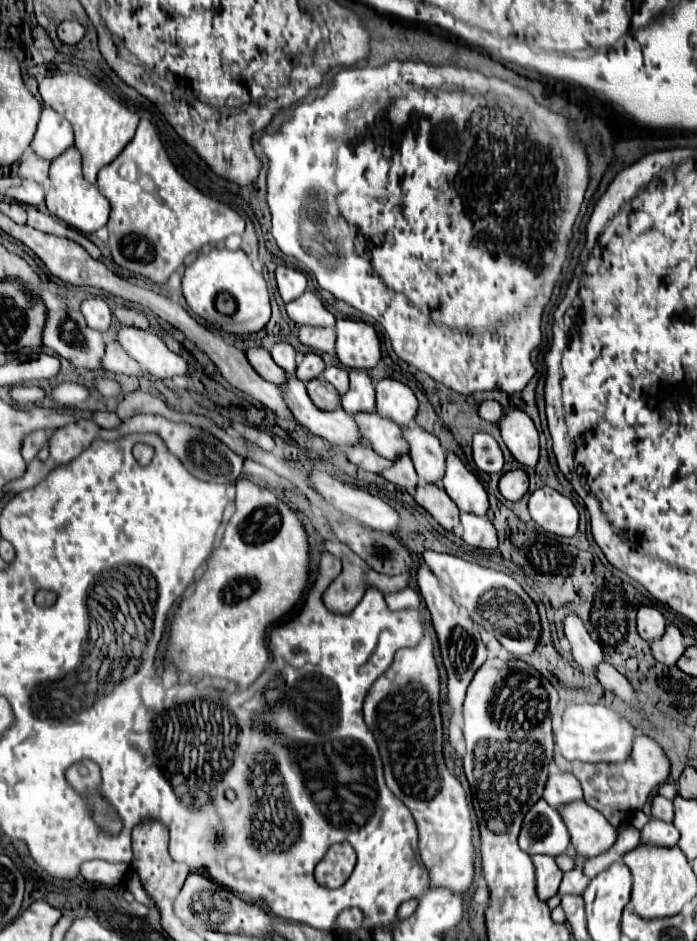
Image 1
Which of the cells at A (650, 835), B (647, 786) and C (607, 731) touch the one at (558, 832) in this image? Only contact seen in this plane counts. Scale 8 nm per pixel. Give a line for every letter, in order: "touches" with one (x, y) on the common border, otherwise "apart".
A: apart
B: apart
C: apart

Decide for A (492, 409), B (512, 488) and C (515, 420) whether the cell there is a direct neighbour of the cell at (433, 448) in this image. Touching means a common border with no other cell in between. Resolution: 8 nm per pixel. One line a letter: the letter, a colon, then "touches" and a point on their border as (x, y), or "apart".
A: apart
B: apart
C: apart

